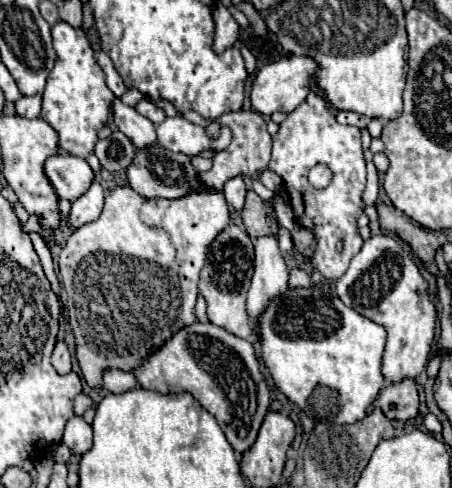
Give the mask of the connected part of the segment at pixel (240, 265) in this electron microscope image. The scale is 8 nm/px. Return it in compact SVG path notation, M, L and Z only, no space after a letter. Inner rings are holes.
M232 223L210 245L210 257L208 257L210 263L204 265L202 275L200 275L200 293L204 295L208 303L206 313L208 313L210 323L226 329L228 333L240 339L250 339L254 335L252 327L248 325L248 315L246 315L246 293L248 293L248 285L254 273L252 257L254 257L254 249L252 249L252 241L248 233Z

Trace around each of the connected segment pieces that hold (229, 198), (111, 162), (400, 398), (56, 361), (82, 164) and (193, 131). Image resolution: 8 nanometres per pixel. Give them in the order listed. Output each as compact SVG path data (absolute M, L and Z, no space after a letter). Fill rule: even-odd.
M240 175L224 183L224 197L226 197L226 203L230 203L236 211L242 211L244 199L246 199L246 183Z
M114 131L108 139L96 143L96 157L100 159L100 165L112 173L126 171L132 165L134 155L136 147L120 131Z
M402 379L400 383L386 383L378 399L380 409L390 421L406 423L418 415L418 389L414 379Z
M56 343L56 349L52 353L52 365L54 369L60 373L60 375L68 375L70 373L70 361L72 361L72 355L66 347L66 343Z
M72 155L50 157L44 165L44 171L58 197L68 201L76 201L78 197L82 197L94 181L90 165L84 159Z
M182 115L166 117L164 123L156 127L156 135L160 147L176 153L180 151L184 155L200 155L206 149L224 151L232 141L232 131L226 125L222 125L218 137L214 139L206 133L206 127L194 125L186 121Z

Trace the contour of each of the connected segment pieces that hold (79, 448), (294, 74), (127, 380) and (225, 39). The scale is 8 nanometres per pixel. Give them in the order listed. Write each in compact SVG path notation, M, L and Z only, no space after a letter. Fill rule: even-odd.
M82 417L68 419L62 443L68 445L72 455L88 453L92 449L92 427Z
M286 55L270 65L264 65L252 81L250 89L252 107L262 115L272 115L274 111L286 111L286 113L294 111L308 97L310 87L316 81L318 69L320 65L308 55Z
M120 371L104 373L104 387L110 393L126 393L126 391L142 389L142 385L138 383L138 379L132 373L120 373Z
M218 5L214 9L214 21L216 21L214 49L216 49L216 53L222 53L224 49L228 49L228 47L232 47L236 43L238 33L240 33L240 25L236 23L232 13L224 5Z

